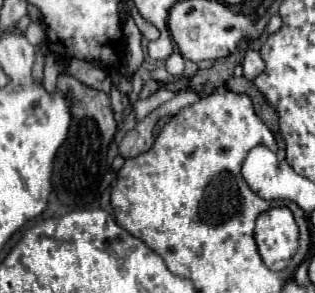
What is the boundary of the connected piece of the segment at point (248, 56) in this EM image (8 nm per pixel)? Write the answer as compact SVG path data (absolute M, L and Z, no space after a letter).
M247 50L245 52L245 58L243 58L243 76L247 78L247 80L253 80L253 78L257 78L259 74L263 72L263 60L261 60L261 56L255 52L255 50Z

